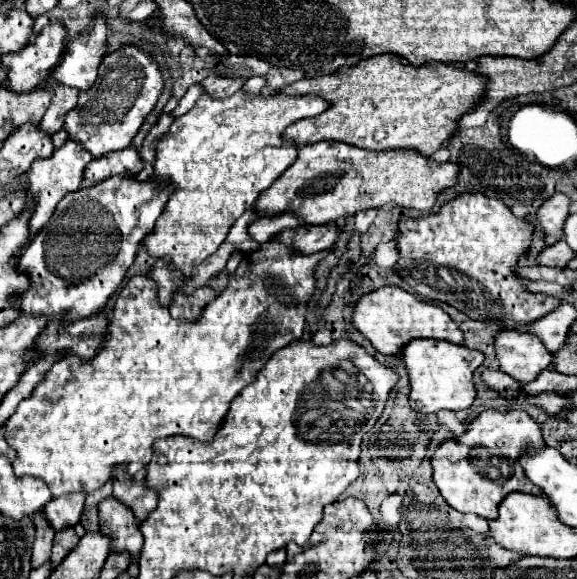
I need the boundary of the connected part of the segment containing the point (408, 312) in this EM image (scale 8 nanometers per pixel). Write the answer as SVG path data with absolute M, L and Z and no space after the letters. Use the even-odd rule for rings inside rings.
M381 287L369 295L363 295L355 305L353 325L383 355L401 355L403 347L413 339L443 339L457 345L463 343L461 329L441 307L429 301L419 301L415 295L399 287Z

